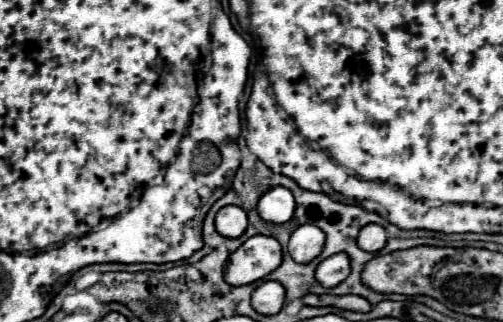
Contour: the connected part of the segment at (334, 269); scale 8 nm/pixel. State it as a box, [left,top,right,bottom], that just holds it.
[315,252,351,288]

